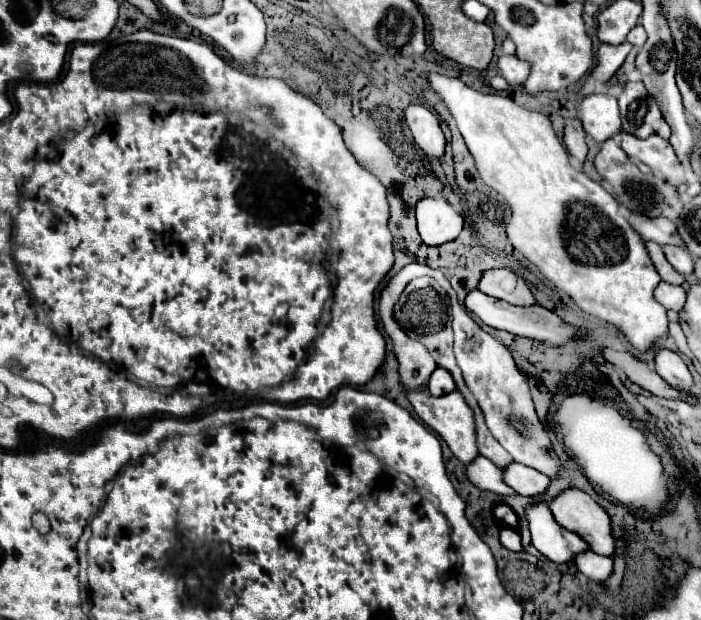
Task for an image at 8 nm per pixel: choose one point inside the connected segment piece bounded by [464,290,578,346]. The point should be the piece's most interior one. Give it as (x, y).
(535, 322)

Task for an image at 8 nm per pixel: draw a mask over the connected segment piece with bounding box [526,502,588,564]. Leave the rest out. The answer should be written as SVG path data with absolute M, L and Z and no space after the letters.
M540 502L530 506L526 516L530 522L534 548L554 564L568 564L576 558L576 552L584 552L584 548L588 548L580 536L568 532L554 520L548 504Z

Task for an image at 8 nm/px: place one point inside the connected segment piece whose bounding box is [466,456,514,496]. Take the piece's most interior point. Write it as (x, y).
(482, 473)

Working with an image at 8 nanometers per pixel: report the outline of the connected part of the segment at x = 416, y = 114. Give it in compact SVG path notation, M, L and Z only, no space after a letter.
M410 104L404 110L404 116L406 116L406 124L408 124L416 144L426 154L442 156L444 148L446 148L446 138L438 124L438 116L422 104Z

